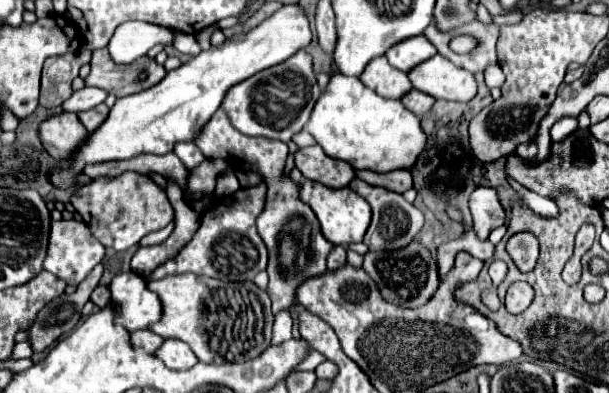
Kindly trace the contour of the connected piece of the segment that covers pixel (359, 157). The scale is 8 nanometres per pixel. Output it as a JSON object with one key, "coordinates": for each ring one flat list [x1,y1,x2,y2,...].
{"coordinates":[[341,73,333,75,325,93,321,93,307,123,307,131,327,155,343,159,355,169,371,169,377,173,415,167,419,155,427,147,421,121,405,109,401,101,381,99,357,77,345,77]]}

